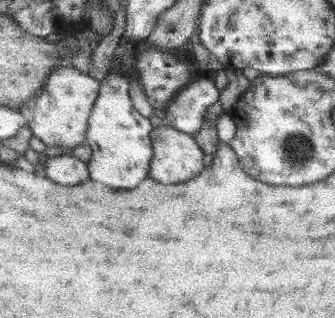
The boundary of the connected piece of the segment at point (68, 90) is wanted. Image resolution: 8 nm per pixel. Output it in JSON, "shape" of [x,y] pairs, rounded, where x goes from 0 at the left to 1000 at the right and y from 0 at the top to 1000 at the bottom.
{"shape":[[[215,204],[179,208],[152,230],[143,261],[99,321],[101,368],[87,399],[107,431],[146,462],[212,462],[251,456],[266,437],[269,377],[301,302],[304,261],[266,233],[251,236]]]}

